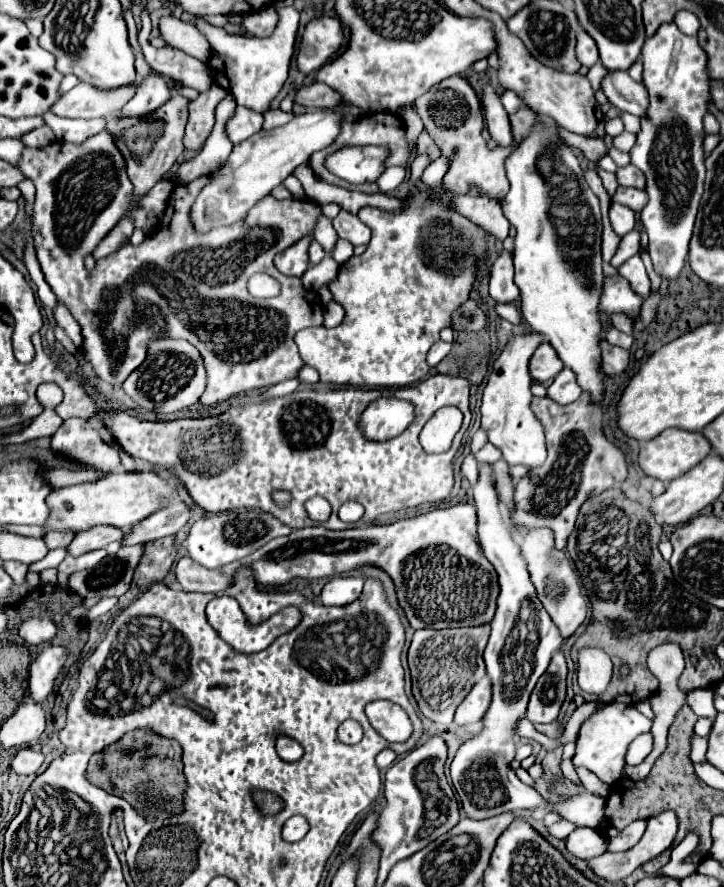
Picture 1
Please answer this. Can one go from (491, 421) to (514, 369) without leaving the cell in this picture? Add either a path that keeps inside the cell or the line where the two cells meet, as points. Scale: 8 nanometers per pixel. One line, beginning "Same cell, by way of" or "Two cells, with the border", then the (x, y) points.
Same cell, by way of (503, 393)

